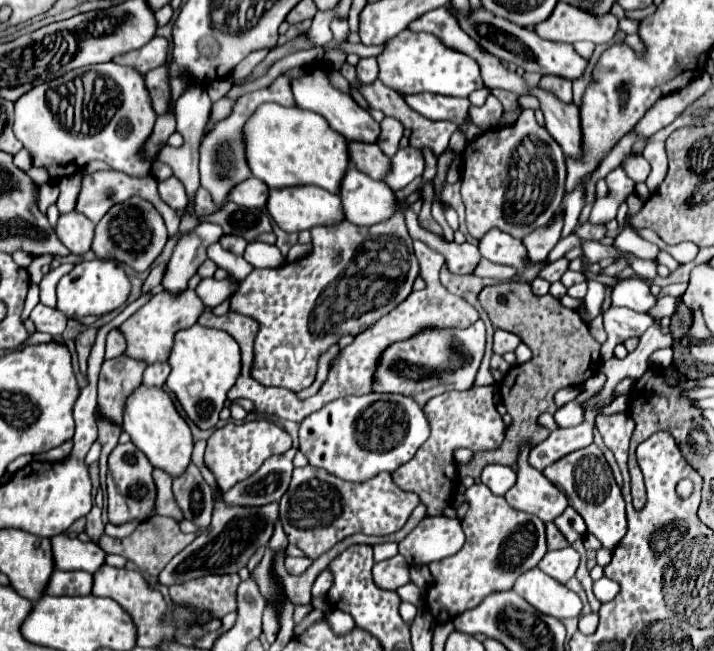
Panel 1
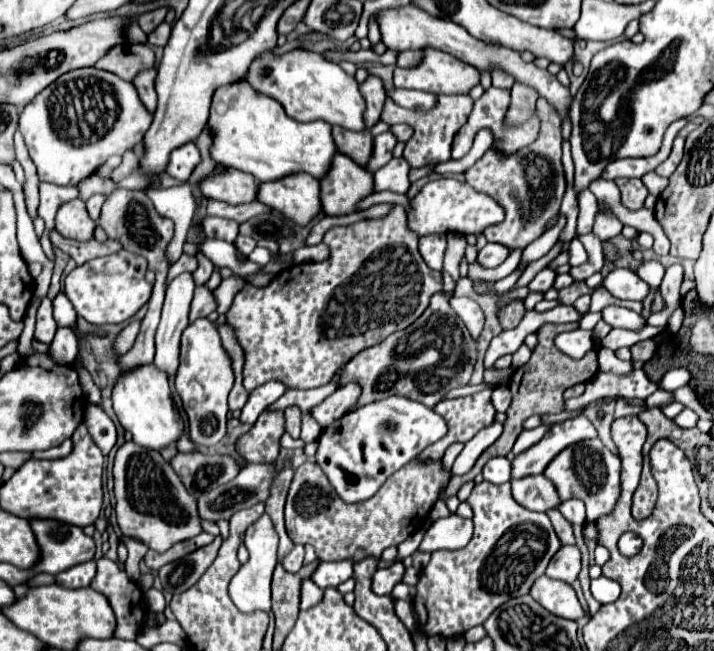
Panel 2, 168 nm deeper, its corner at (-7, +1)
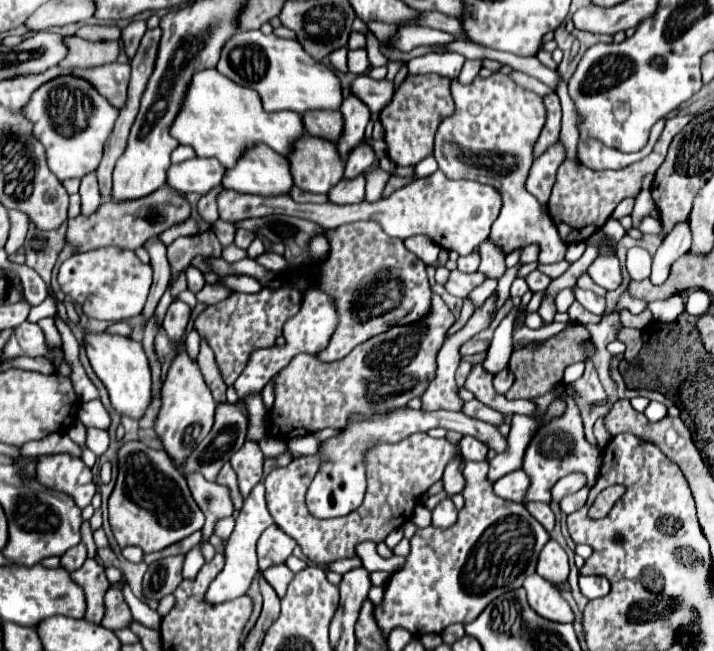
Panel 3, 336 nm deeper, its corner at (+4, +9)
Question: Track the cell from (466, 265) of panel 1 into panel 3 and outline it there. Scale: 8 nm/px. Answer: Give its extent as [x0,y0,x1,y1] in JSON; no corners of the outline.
[446,270,484,298]

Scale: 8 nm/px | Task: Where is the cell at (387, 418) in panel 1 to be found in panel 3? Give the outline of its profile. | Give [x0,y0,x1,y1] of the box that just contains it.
[308,408,506,518]

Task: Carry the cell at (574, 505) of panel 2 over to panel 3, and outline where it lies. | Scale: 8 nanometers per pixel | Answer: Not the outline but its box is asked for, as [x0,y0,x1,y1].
[552,474,586,502]

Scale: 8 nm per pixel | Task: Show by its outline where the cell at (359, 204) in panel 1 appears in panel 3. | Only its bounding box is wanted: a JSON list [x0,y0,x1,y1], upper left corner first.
[288,136,344,194]

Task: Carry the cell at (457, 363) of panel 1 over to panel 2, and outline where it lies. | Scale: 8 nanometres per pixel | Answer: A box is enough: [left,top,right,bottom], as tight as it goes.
[339,294,477,412]

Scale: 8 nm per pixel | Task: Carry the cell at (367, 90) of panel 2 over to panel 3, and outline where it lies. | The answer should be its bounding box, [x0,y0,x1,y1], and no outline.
[336,94,370,156]

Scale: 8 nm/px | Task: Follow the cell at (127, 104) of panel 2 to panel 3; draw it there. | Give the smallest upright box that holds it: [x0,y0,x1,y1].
[22,76,120,180]

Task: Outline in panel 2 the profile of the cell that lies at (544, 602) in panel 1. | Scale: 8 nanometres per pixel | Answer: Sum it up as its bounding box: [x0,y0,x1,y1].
[529,576,583,620]

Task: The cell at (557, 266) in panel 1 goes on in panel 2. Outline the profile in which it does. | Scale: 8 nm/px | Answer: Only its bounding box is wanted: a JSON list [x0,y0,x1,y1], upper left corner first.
[529,268,555,294]

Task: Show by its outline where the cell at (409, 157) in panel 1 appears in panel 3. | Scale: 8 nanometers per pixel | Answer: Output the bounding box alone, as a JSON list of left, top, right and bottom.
[328,174,366,204]

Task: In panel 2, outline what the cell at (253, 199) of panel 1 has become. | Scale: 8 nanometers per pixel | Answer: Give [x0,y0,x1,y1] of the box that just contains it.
[199,168,257,204]

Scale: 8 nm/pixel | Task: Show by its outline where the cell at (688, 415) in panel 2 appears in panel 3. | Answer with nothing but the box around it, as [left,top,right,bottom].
[644,402,668,422]

